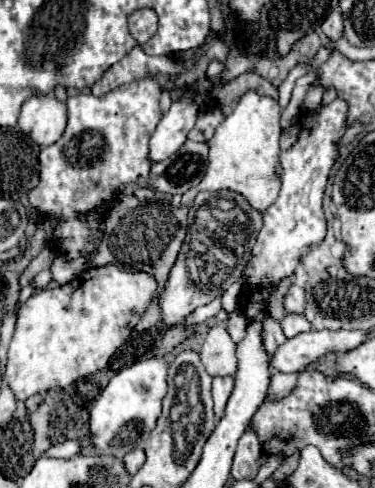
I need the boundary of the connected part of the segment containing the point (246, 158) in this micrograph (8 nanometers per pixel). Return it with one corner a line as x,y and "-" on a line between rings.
247,91
235,109
225,117
225,121
215,129
215,135
209,145
209,165
203,181
197,189
189,189
183,195
183,205
191,203
199,191
219,191
231,189
241,193
257,211
265,211
269,205
275,203
279,195
279,125
281,107
271,97
263,97
257,91

